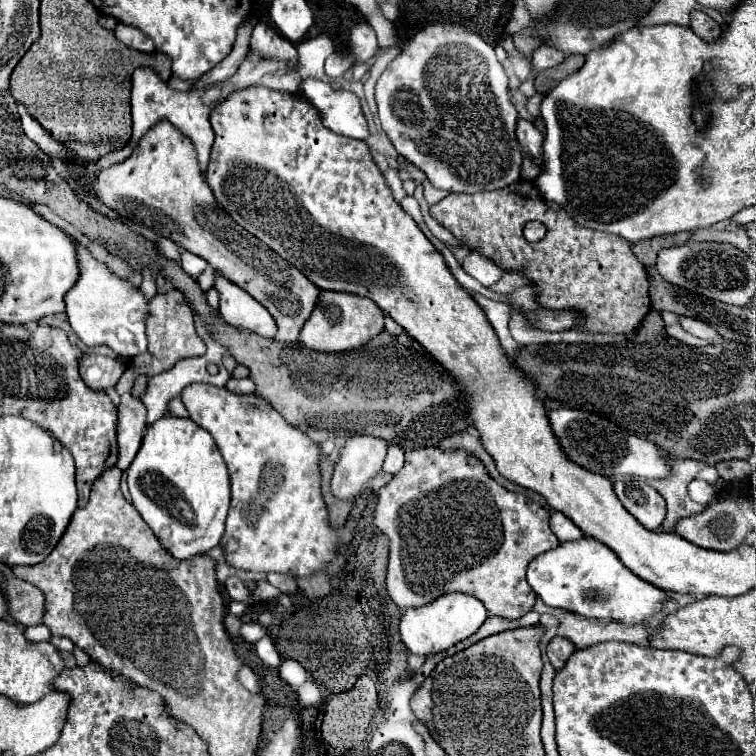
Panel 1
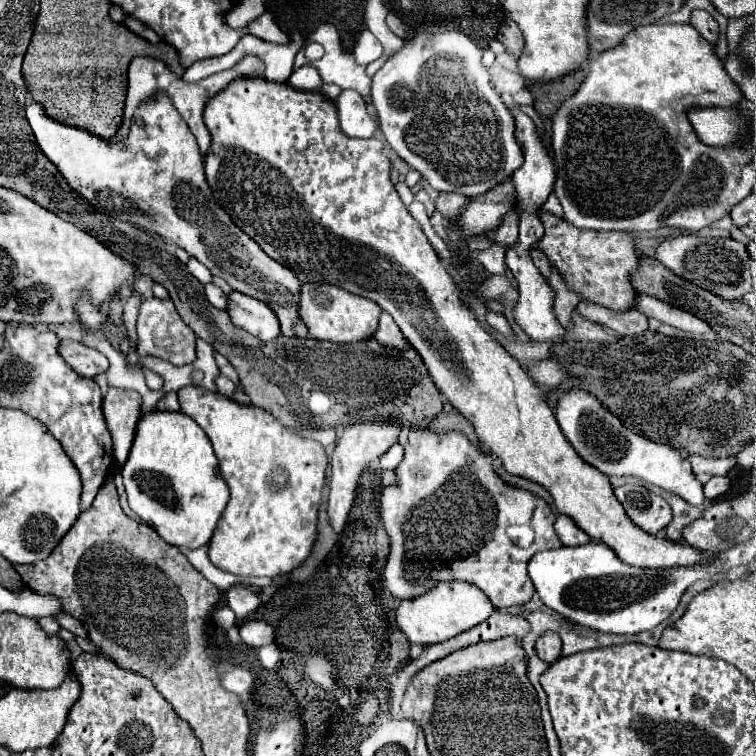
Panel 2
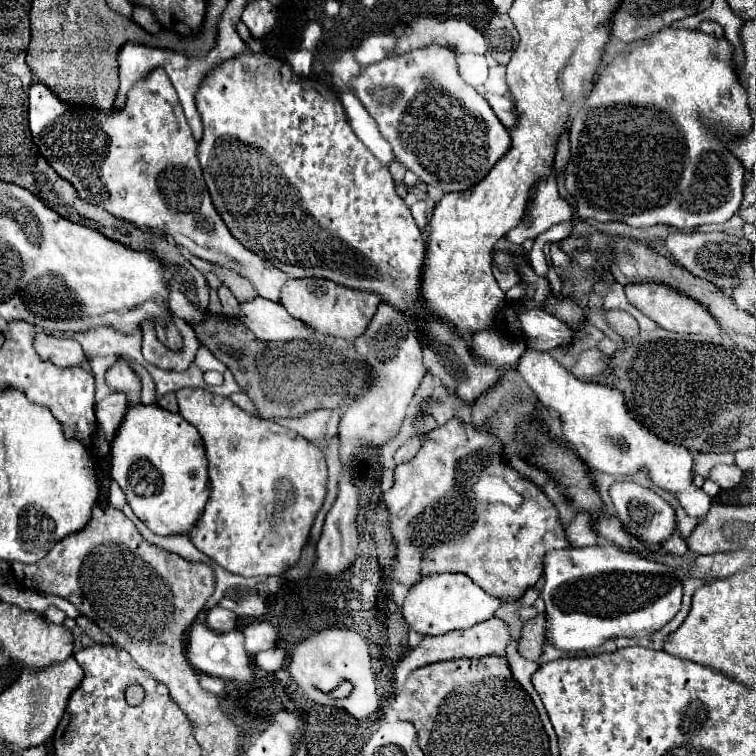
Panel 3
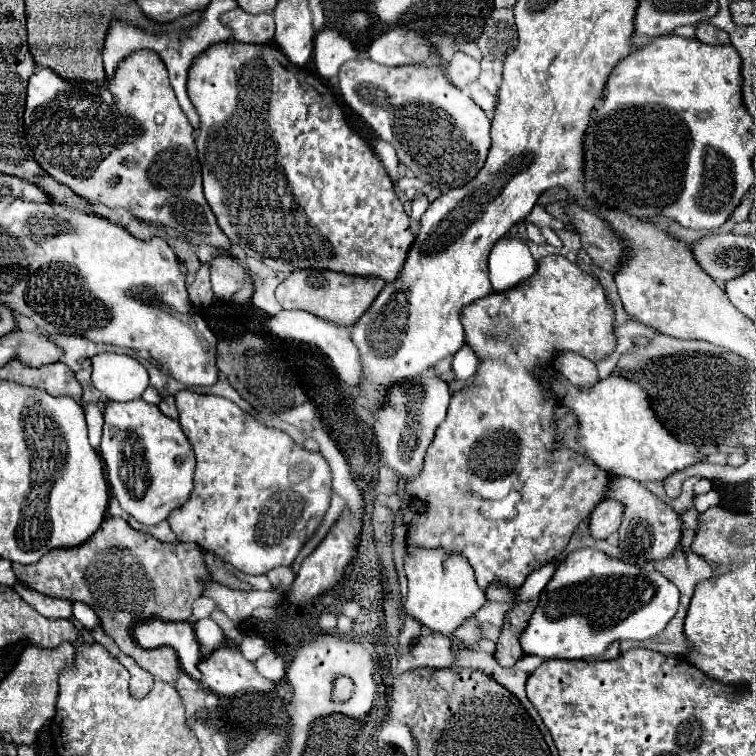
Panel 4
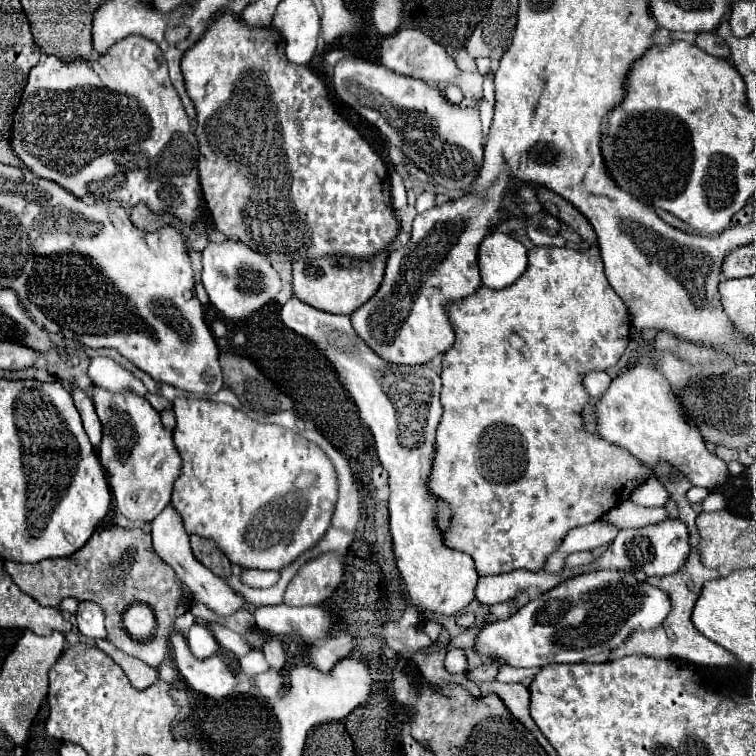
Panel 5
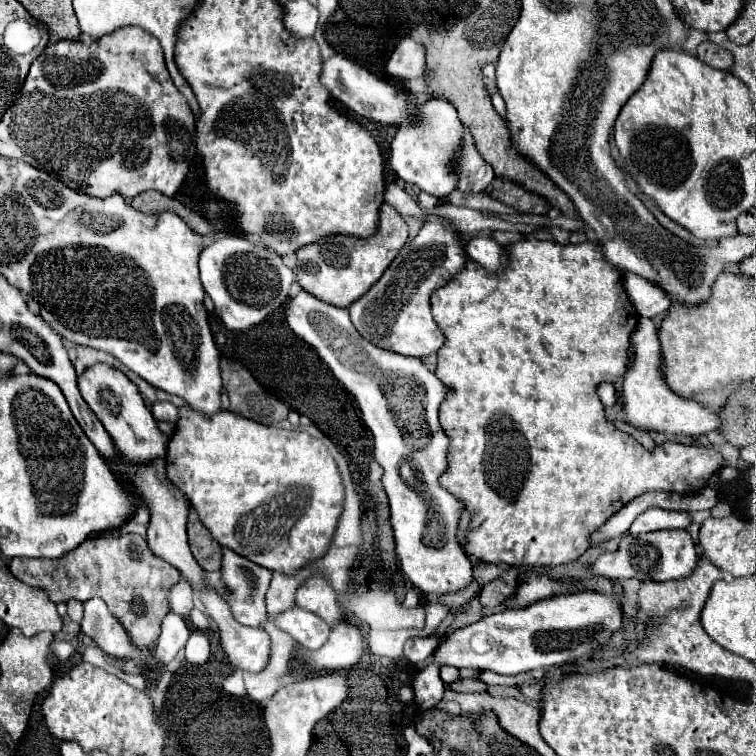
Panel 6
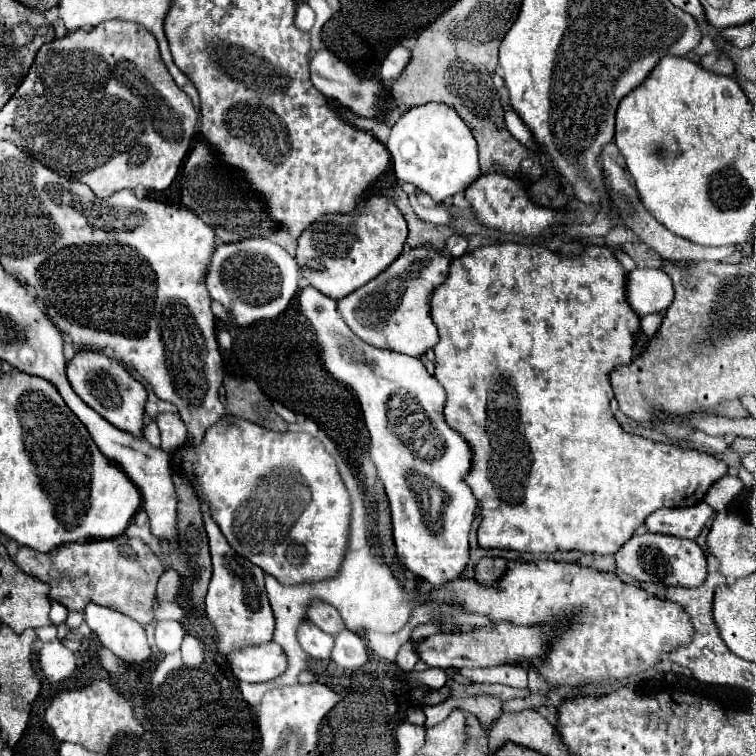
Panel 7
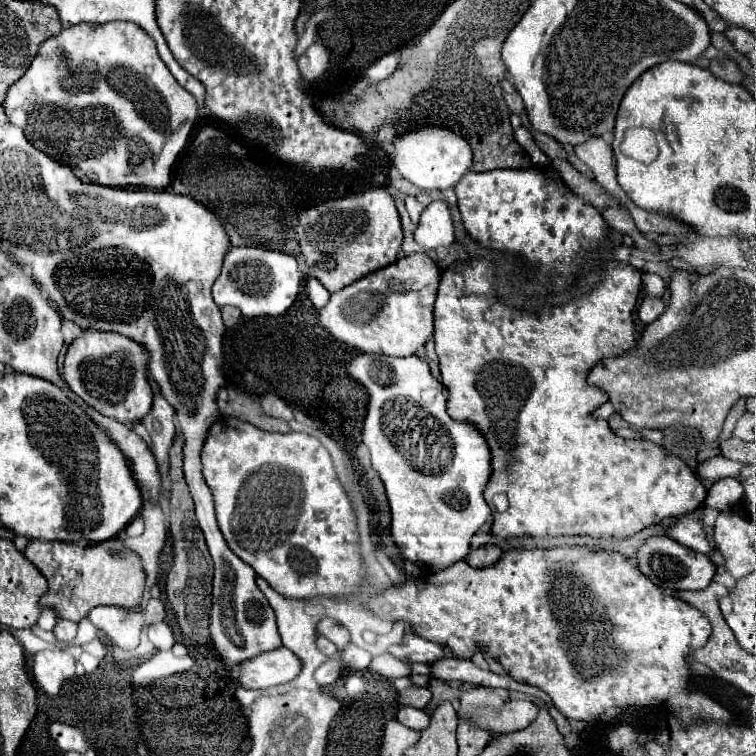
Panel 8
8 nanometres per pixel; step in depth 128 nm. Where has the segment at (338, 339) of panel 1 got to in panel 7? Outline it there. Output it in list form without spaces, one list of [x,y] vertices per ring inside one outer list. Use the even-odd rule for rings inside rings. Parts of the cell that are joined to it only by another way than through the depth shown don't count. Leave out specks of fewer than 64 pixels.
[[[370,196],[362,200],[352,214],[328,214],[312,222],[298,238],[296,260],[310,284],[330,298],[344,298],[358,286],[376,278],[402,252],[406,242],[406,220],[388,196]]]

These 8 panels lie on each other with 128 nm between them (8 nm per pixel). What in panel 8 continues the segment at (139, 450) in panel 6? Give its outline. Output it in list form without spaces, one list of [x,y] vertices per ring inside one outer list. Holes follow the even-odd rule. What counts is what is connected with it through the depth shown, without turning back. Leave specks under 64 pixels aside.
[[[90,328],[90,330],[82,330],[82,336],[78,336],[68,346],[68,352],[64,358],[64,380],[72,392],[76,392],[88,406],[98,410],[100,414],[114,418],[122,424],[136,422],[136,420],[142,420],[152,408],[152,388],[150,388],[148,376],[146,376],[148,362],[150,362],[150,354],[146,352],[146,348],[140,346],[138,342],[130,340],[128,336]]]

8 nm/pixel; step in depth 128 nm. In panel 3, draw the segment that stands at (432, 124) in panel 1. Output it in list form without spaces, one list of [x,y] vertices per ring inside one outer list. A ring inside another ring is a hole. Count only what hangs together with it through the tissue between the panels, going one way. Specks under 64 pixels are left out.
[[[426,46],[372,64],[350,80],[350,88],[376,120],[380,134],[392,144],[396,160],[412,170],[422,182],[436,186],[442,192],[462,192],[480,182],[510,146],[508,130],[494,116],[488,102],[458,76],[456,56],[444,46]]]

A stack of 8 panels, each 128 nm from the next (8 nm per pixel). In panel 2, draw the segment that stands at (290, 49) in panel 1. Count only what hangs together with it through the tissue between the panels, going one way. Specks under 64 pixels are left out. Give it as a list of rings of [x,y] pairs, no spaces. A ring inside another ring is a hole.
[[[264,12],[260,18],[250,22],[248,30],[250,30],[250,34],[254,34],[254,36],[258,36],[262,40],[274,42],[274,44],[286,44],[288,42],[288,36],[278,28],[278,24],[274,22],[270,12]]]

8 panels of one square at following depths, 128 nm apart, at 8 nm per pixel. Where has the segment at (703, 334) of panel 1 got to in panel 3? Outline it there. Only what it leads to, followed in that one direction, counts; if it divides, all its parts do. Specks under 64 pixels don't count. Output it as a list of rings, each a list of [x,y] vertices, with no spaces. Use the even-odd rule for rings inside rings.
[[[638,282],[624,286],[626,298],[632,306],[636,306],[642,314],[646,314],[650,320],[654,320],[660,328],[670,332],[682,332],[682,334],[720,334],[722,328],[716,322],[716,318],[704,308],[700,302],[692,300],[684,292],[674,290],[672,286],[658,284],[658,282]]]

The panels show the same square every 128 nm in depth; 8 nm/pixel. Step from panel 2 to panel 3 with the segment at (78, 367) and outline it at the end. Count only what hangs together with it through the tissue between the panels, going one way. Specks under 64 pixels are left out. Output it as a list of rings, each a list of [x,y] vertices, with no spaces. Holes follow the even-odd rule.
[[[38,328],[34,334],[34,350],[42,360],[48,360],[56,366],[80,366],[86,360],[76,340],[54,338],[42,328]]]

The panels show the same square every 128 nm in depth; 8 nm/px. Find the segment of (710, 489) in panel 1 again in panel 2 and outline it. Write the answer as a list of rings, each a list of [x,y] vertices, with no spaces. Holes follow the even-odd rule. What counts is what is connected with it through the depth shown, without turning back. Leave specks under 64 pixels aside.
[[[566,390],[558,398],[558,424],[580,454],[582,460],[598,468],[606,476],[636,476],[648,484],[654,484],[662,490],[668,490],[692,506],[704,504],[702,484],[696,480],[690,468],[690,460],[680,454],[680,450],[670,446],[658,446],[656,442],[646,440],[644,436],[628,430],[618,418],[586,390]]]

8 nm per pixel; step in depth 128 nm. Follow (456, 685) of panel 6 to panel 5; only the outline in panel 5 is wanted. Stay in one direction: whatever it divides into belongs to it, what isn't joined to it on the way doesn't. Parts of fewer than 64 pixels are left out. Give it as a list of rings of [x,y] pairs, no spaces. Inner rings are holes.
[[[488,662],[486,666],[482,664],[482,666],[474,668],[474,670],[470,670],[468,678],[470,680],[480,680],[480,682],[492,682],[496,672],[498,672],[498,668],[500,668],[500,662]]]

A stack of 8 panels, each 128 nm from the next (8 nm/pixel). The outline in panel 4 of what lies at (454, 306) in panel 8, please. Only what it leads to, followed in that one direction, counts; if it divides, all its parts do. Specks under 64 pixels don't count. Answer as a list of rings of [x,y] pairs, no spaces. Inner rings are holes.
[[[552,254],[538,262],[536,272],[528,280],[462,308],[460,320],[466,332],[466,344],[478,356],[480,364],[474,382],[452,394],[448,416],[436,430],[424,458],[422,474],[406,482],[406,492],[428,504],[428,512],[422,516],[406,514],[406,540],[412,546],[462,552],[472,564],[480,588],[486,588],[494,580],[518,588],[532,570],[558,558],[568,546],[576,526],[606,498],[612,476],[560,442],[554,416],[558,404],[548,398],[542,378],[550,372],[556,356],[562,352],[576,352],[592,362],[606,360],[616,350],[614,306],[608,300],[604,286],[594,276],[586,274],[568,258]],[[512,490],[520,492],[524,498],[524,502],[520,500],[516,504],[516,518],[494,520],[486,516],[490,502],[506,498]]]

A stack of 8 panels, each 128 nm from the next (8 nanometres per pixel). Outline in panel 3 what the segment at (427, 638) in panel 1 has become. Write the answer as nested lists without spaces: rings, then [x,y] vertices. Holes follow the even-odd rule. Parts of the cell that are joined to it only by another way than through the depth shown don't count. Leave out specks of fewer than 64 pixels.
[[[448,572],[448,574],[430,574],[424,576],[420,582],[412,584],[402,604],[402,614],[412,630],[424,636],[436,636],[446,634],[450,630],[464,630],[482,620],[488,620],[500,606],[502,606],[500,598],[488,596],[466,574]]]

